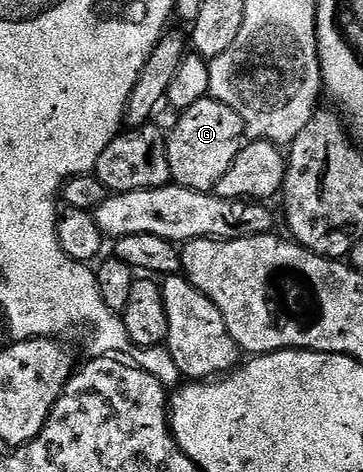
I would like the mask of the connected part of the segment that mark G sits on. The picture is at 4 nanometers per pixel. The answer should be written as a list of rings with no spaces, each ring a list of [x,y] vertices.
[[[211,96],[202,97],[197,103],[193,103],[193,107],[182,110],[176,117],[179,118],[176,119],[171,133],[169,129],[166,134],[171,180],[174,184],[189,191],[212,192],[217,187],[217,183],[221,183],[225,171],[229,171],[229,167],[233,167],[233,159],[237,159],[240,149],[245,144],[243,121],[231,107],[215,101]]]

